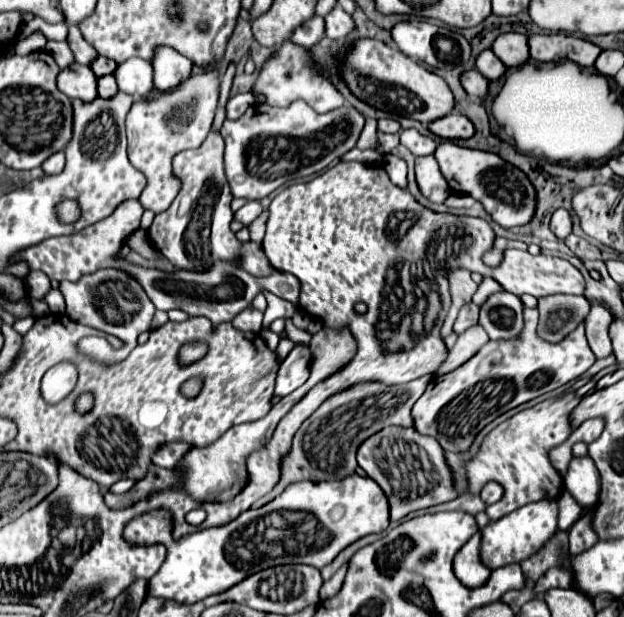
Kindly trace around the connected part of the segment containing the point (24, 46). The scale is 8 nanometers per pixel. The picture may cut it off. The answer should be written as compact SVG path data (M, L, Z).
M32 32L28 34L26 38L22 38L18 44L16 44L16 54L28 54L28 52L34 52L34 50L44 50L46 46L46 36L42 32Z

